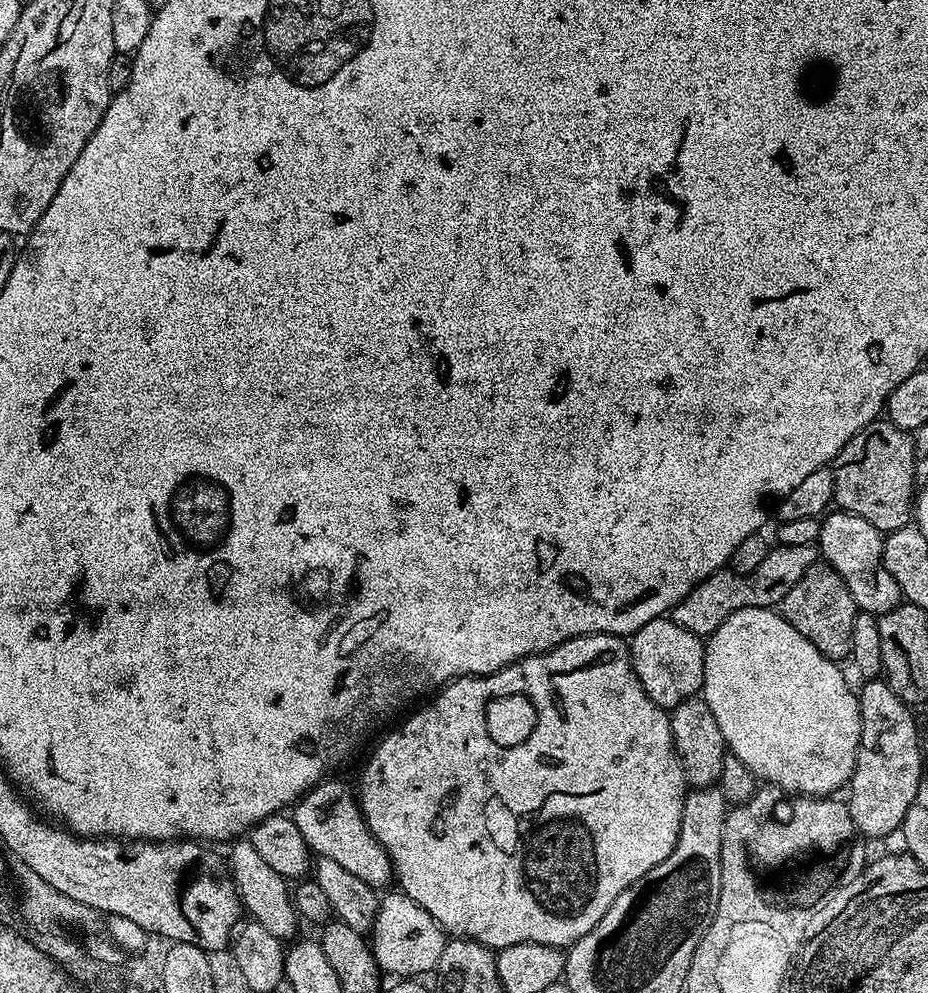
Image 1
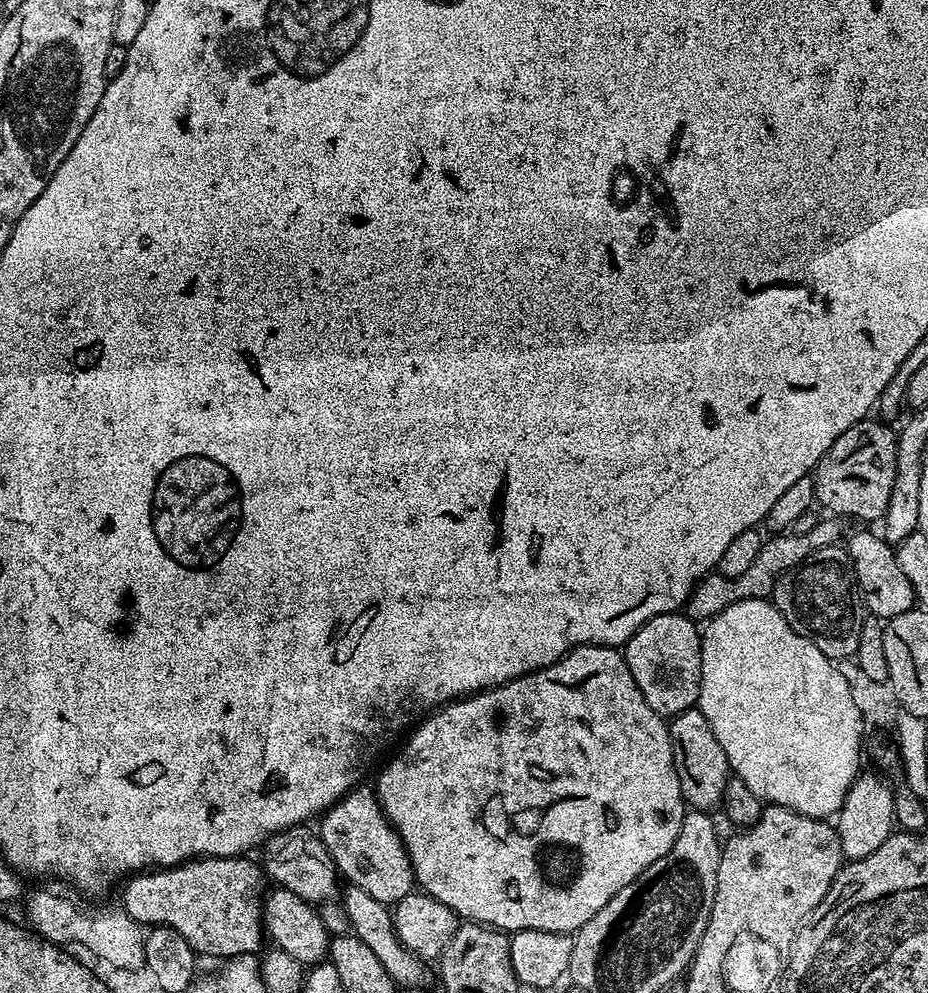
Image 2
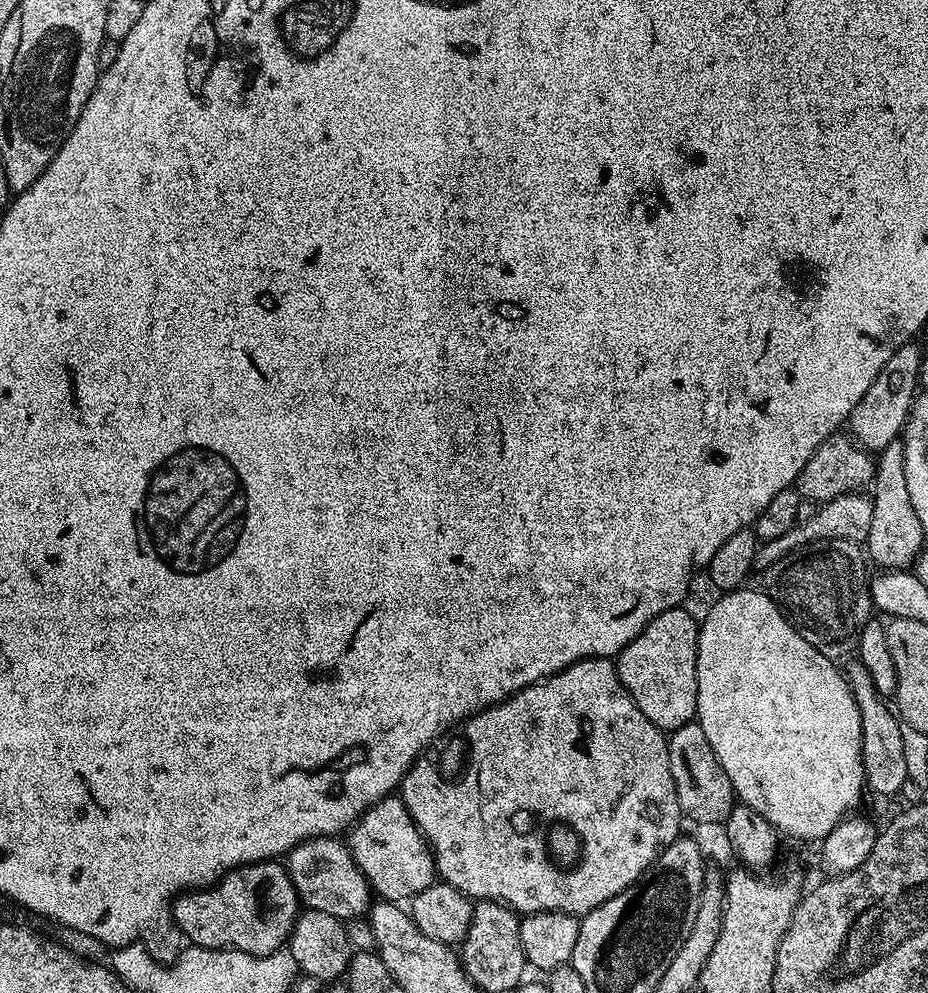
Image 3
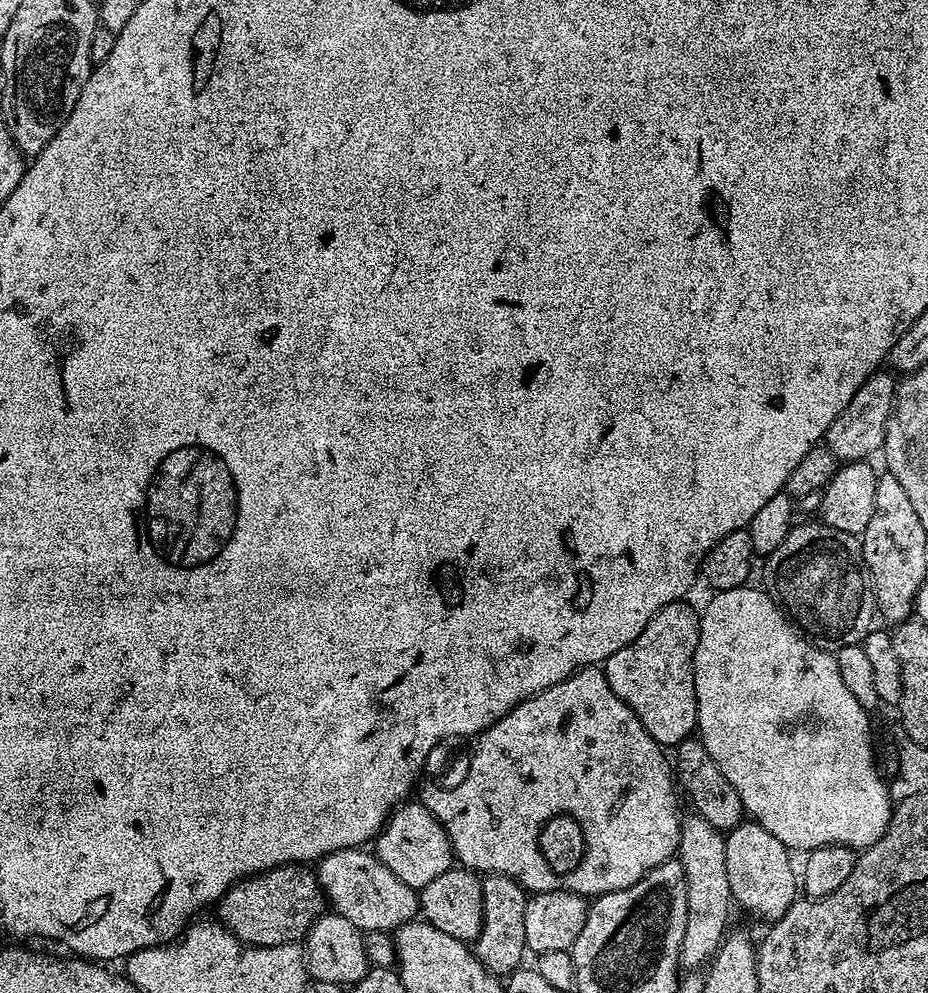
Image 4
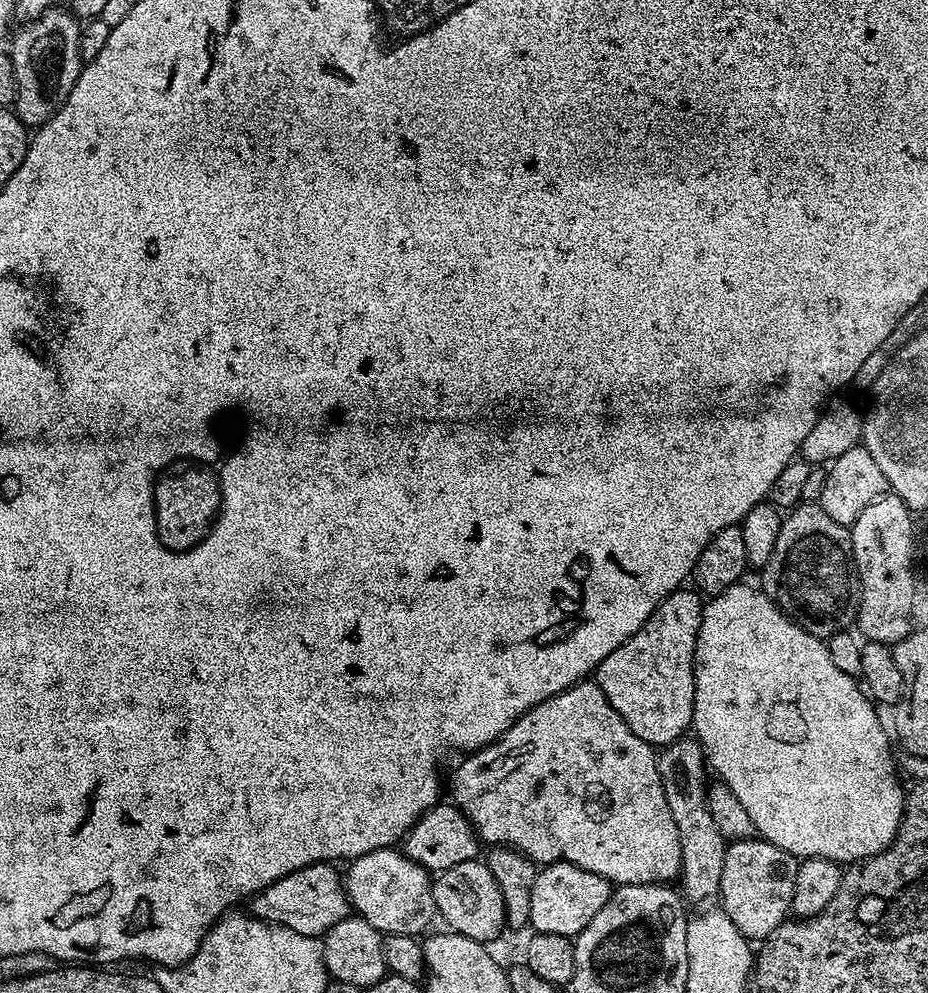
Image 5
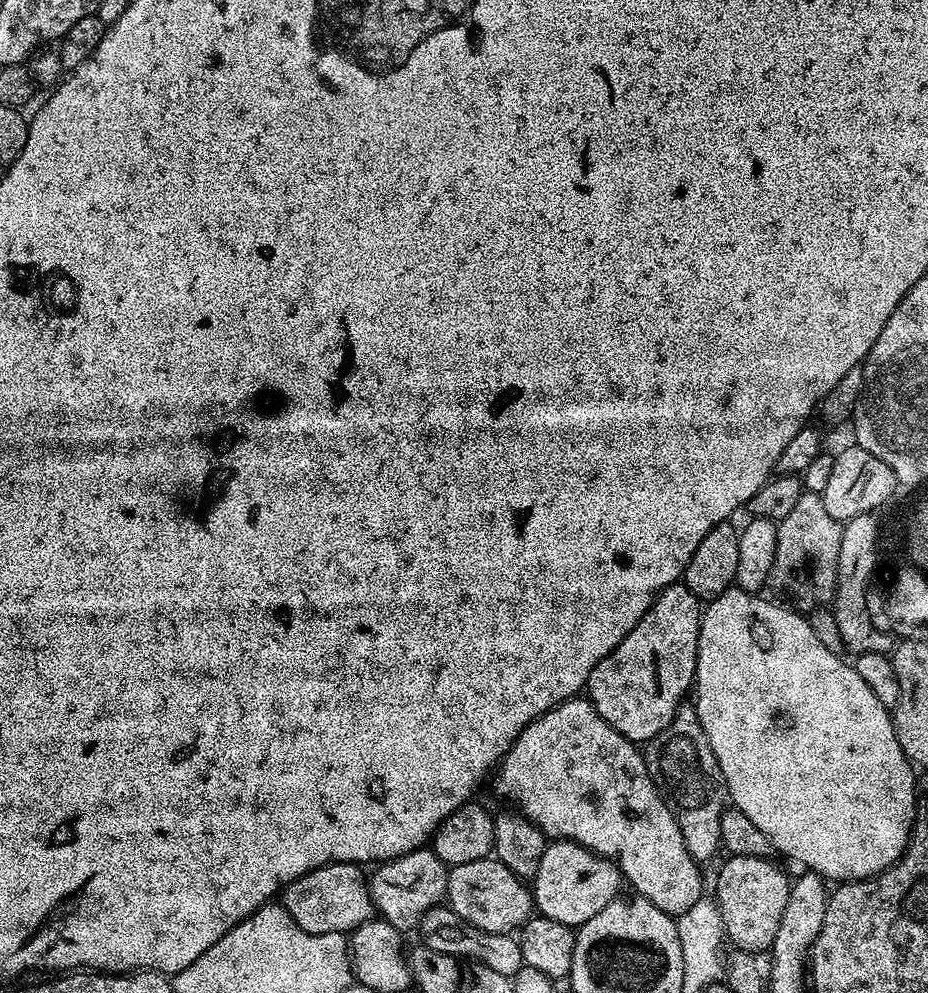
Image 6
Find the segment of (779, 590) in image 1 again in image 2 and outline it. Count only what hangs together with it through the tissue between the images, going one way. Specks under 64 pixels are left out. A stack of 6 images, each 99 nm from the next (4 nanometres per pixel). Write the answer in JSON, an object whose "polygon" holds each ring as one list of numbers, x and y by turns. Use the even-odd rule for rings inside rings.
{"polygon":[[820,518,812,530,801,536,776,534,765,539,762,550,758,550,758,558,754,558,754,563,743,574,738,574,738,578,726,578,716,570,697,582,696,587,692,589,691,596,688,597,687,615,697,622,707,622,722,610,726,610,726,606,734,606,734,602,739,600,763,600,771,597,776,579,781,574,801,564,806,557,814,554,814,550,822,550,831,544,841,543,845,532,840,524,843,523,836,518],[840,535,842,535,841,540]]}

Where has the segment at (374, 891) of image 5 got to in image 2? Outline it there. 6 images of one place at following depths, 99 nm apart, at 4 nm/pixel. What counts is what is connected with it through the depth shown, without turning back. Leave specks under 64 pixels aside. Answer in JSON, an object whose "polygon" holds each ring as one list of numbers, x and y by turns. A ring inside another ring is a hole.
{"polygon":[[297,826,285,832,276,832,263,845,263,852,262,867,273,885,290,890,290,894,307,900,313,906,319,906,335,897,332,895,336,892,338,881,336,863,313,829,311,832,308,826]]}

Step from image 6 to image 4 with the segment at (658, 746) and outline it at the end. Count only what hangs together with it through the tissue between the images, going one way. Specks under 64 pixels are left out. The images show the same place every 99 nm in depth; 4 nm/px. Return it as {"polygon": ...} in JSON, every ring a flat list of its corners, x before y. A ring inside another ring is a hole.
{"polygon":[[688,814,681,819,678,859,686,874,686,934,682,934,680,966,684,970,703,969,720,949,730,928,728,911,734,908,734,901,730,878,726,878,724,838,725,833,710,826,706,818]]}

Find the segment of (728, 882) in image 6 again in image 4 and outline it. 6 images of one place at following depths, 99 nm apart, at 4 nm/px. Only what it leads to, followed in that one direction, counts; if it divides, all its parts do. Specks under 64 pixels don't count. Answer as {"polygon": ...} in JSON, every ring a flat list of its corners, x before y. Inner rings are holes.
{"polygon":[[745,822,725,835,724,853,733,901,767,922,780,920,798,898,798,872,792,869,790,849,762,825]]}

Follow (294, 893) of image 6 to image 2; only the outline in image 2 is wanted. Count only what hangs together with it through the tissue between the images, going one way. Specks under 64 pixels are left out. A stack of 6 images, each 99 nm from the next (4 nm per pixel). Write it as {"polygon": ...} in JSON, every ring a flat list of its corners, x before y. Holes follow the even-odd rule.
{"polygon":[[206,856,173,864,171,868,145,870,123,885,122,907,142,925,173,928,201,957,235,958,259,953,260,943,266,940,262,923,266,873,257,861,255,864,248,859,252,858]]}

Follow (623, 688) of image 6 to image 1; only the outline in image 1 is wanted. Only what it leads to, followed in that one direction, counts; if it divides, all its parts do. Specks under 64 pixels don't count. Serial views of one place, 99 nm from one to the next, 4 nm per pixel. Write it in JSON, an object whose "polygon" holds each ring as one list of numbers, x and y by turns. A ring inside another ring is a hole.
{"polygon":[[670,618,646,622,630,637,632,665,646,690,659,708,671,710,693,699,704,686,705,641]]}

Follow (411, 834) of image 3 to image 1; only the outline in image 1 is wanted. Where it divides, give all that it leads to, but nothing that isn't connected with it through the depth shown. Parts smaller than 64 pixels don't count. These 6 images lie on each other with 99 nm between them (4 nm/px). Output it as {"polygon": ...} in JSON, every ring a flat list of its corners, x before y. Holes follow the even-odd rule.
{"polygon":[[325,778,300,797,291,809,292,821,298,826,309,853,331,858,372,888,383,889,383,884,393,879,390,858,368,829,357,793,336,779]]}

